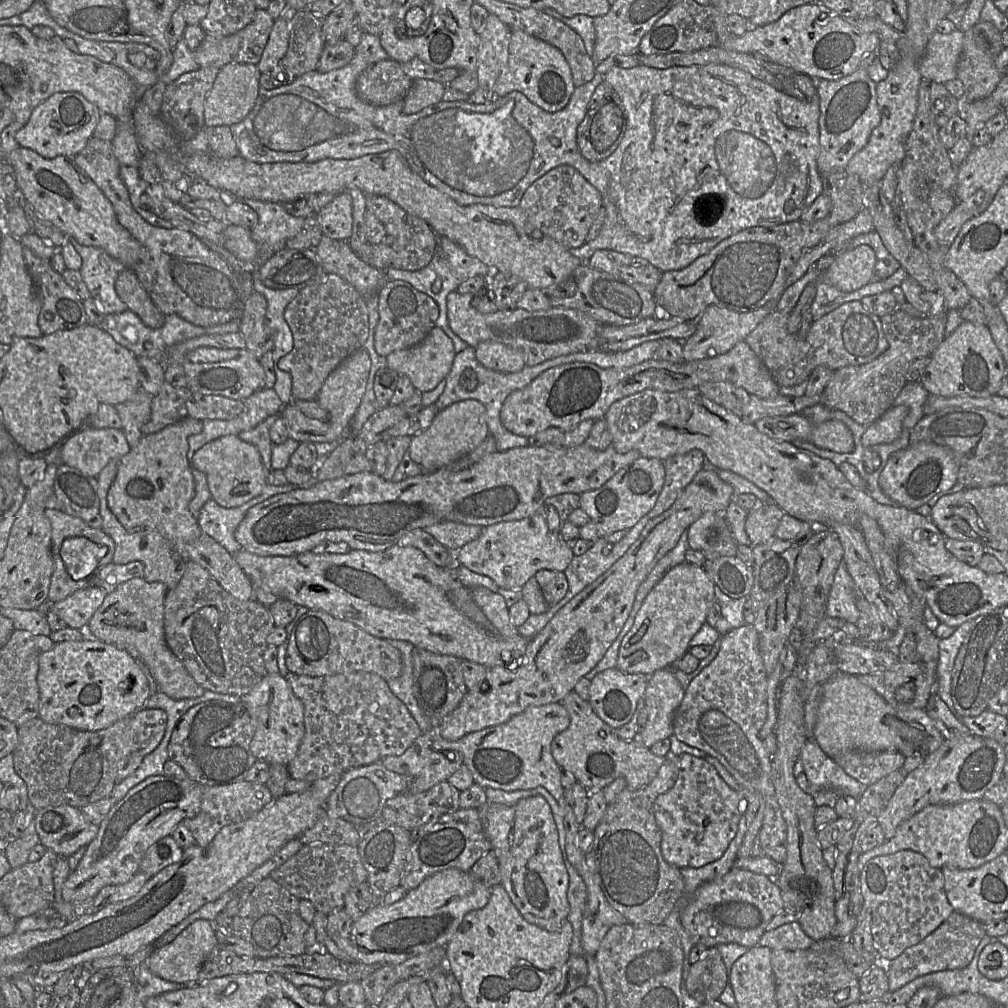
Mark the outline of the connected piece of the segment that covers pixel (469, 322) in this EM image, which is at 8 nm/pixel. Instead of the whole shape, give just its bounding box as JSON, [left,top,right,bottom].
[447,290,602,366]

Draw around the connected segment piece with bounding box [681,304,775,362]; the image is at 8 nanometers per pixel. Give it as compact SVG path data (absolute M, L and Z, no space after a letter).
M775 304L766 305L749 312L739 312L718 305L708 306L700 315L695 333L683 342L684 362L715 357L731 350L738 342L746 337L767 317Z

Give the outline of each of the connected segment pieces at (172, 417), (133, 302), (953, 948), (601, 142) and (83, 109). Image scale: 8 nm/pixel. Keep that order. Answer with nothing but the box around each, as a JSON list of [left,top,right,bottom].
[[141,381,191,436],[115,268,166,329],[883,911,985,992],[577,93,626,162],[16,92,100,158]]

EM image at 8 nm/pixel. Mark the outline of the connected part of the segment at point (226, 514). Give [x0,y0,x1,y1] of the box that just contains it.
[197,474,319,554]

